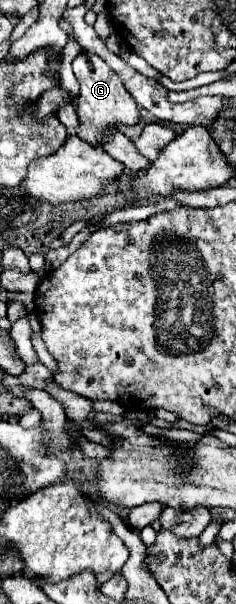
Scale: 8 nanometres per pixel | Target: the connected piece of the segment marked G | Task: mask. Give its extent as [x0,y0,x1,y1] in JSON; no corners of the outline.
[72,54,140,146]

